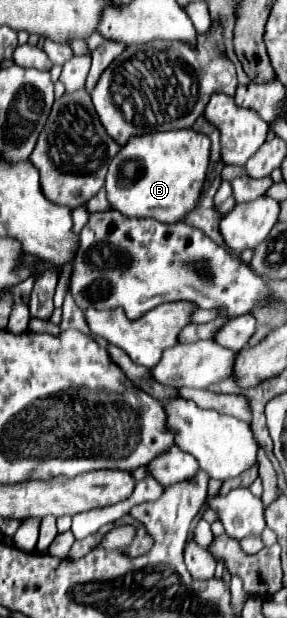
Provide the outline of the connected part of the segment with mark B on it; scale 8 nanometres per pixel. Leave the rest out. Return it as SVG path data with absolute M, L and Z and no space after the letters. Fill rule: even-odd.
M192 128L178 132L149 132L128 140L110 162L106 176L106 196L112 210L130 218L156 218L160 222L180 222L194 210L206 168L210 162L210 140Z

